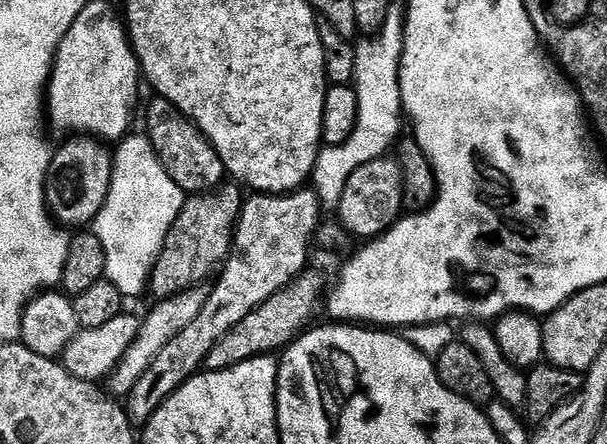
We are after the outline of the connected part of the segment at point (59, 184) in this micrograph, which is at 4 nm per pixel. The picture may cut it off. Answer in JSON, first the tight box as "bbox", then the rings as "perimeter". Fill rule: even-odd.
{"bbox":[44,137,112,229],"perimeter":[[[74,137],[70,143],[64,143],[55,148],[52,160],[48,166],[48,176],[44,182],[44,201],[55,222],[65,228],[84,229],[95,224],[98,213],[110,193],[112,180],[112,151],[104,148],[101,142],[92,137]]]}

